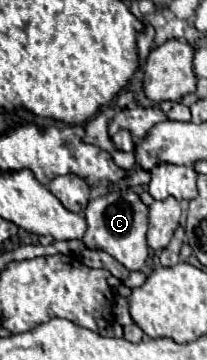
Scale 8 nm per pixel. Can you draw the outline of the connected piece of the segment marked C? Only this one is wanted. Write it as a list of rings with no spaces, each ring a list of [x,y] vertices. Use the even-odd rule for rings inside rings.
[[[112,192],[98,196],[88,202],[84,210],[84,218],[88,224],[86,234],[82,236],[86,248],[100,248],[108,252],[130,272],[144,268],[148,258],[148,244],[146,244],[148,206],[138,198],[136,192]]]

